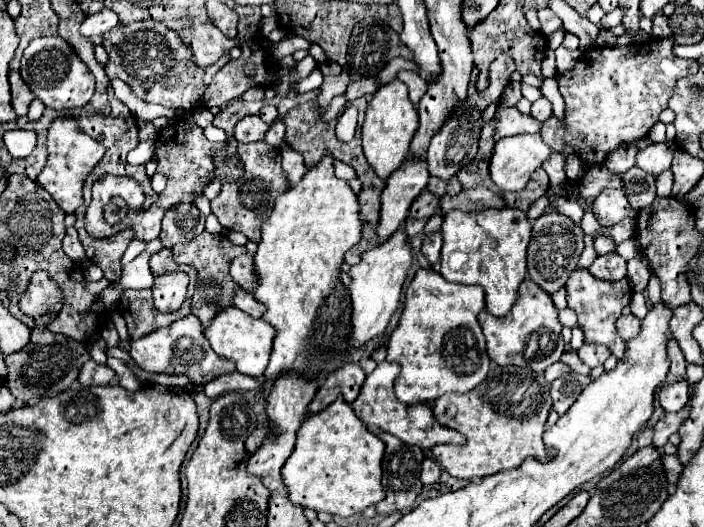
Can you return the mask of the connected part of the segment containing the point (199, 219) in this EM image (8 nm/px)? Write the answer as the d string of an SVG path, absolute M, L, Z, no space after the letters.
M192 203L174 205L162 221L162 245L174 247L176 243L190 243L204 231L204 215Z

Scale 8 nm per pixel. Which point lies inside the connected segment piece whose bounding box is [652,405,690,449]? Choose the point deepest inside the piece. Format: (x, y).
(665, 427)

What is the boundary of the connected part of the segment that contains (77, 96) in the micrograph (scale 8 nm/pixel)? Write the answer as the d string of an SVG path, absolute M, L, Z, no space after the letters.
M60 35L34 39L28 45L28 49L24 49L20 75L24 83L32 89L36 99L40 99L46 107L52 107L52 109L84 107L94 93L92 73L88 71L88 67L84 67L84 63L78 59L72 47Z

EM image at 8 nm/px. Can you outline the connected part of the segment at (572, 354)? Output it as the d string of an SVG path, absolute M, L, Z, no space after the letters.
M568 349L568 351L564 351L564 355L562 355L562 363L566 363L572 371L578 371L578 373L584 373L584 375L588 375L588 367L582 363L582 359L578 357L578 351L574 351L574 349Z

